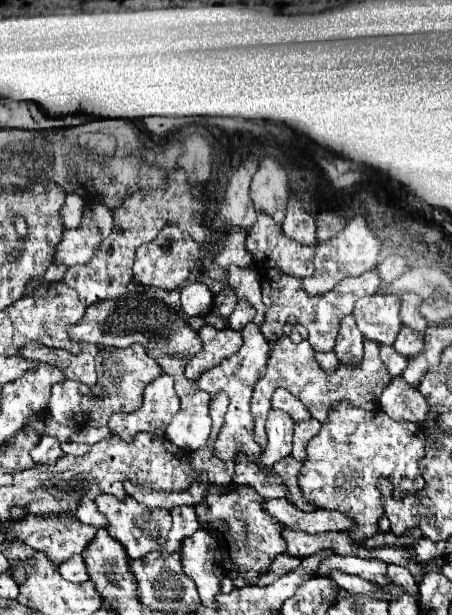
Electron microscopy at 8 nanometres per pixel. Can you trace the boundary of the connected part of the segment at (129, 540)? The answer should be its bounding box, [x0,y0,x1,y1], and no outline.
[95,495,171,559]

